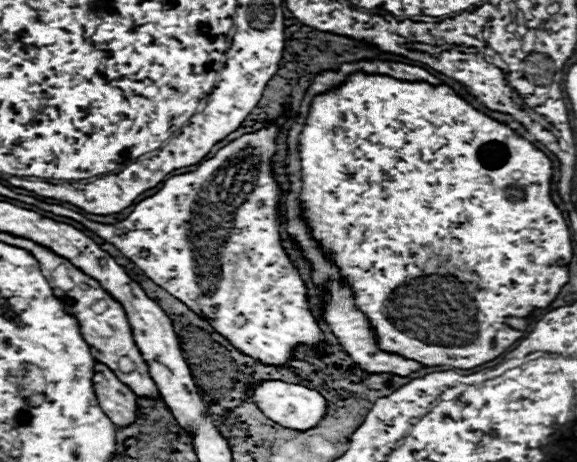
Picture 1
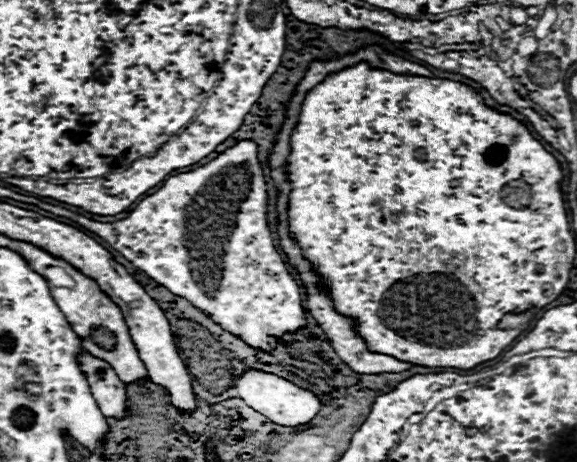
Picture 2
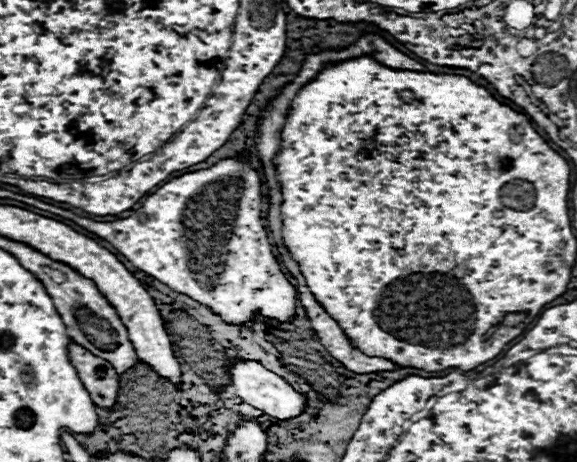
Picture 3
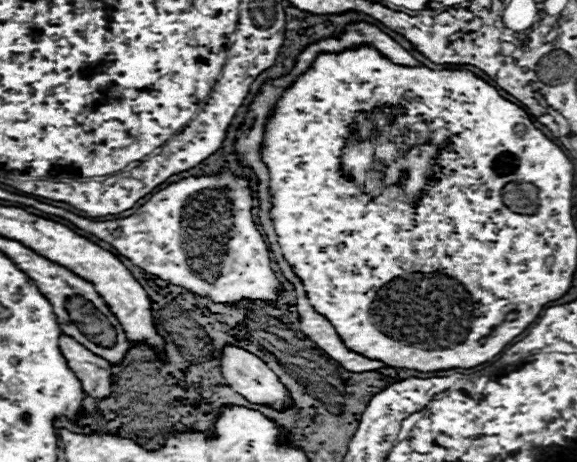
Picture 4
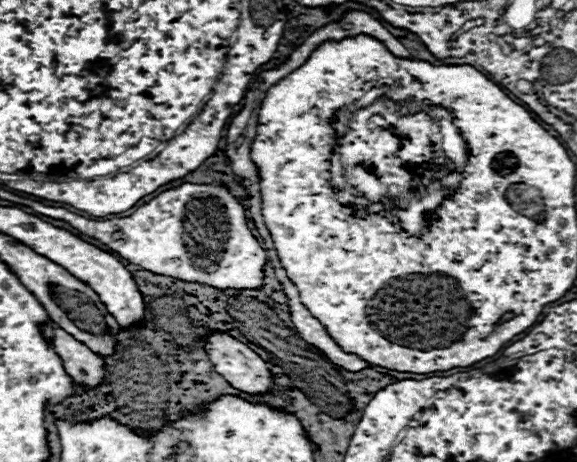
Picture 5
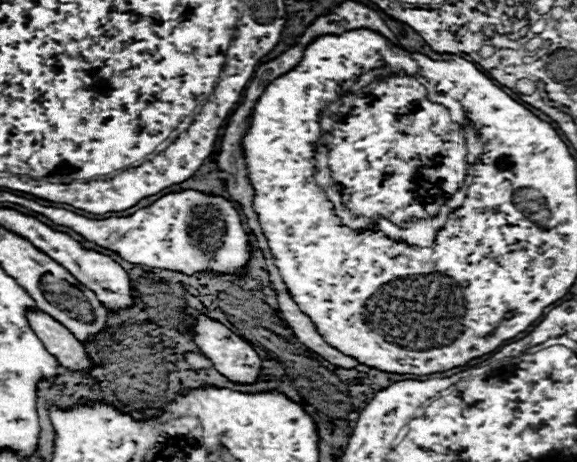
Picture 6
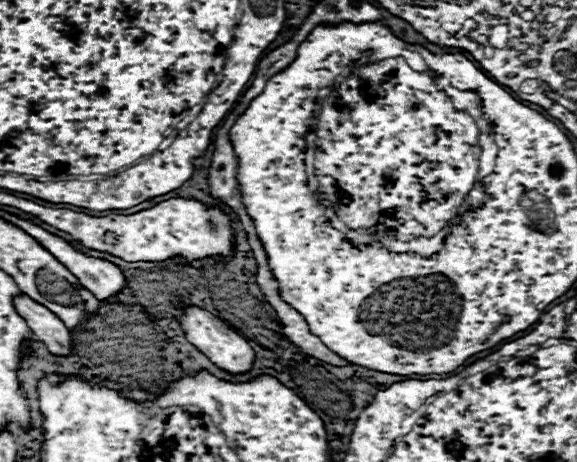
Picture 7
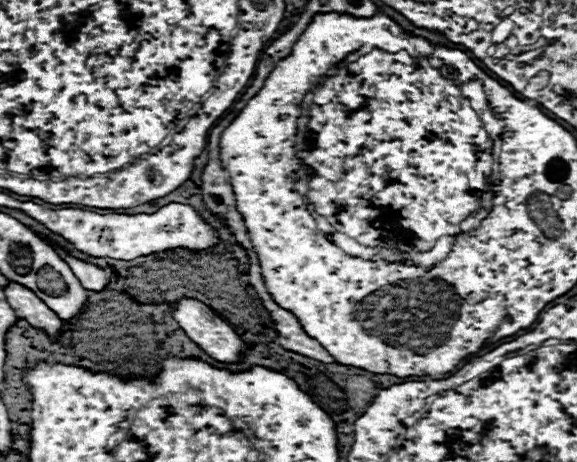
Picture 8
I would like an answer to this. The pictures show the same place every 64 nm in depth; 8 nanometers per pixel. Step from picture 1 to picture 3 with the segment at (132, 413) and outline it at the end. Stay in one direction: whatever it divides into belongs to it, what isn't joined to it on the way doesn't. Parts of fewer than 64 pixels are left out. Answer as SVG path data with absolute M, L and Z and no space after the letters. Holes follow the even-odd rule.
M76 342L68 344L68 354L72 366L80 374L80 380L90 392L92 402L102 408L112 408L118 394L116 370L106 360L90 354L86 348L82 348Z

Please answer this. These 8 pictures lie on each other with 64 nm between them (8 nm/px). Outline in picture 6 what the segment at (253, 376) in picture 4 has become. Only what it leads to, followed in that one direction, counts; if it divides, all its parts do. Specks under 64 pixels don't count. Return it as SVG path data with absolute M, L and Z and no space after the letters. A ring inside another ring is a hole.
M198 314L196 324L192 326L192 340L200 348L200 352L214 364L214 368L222 376L226 376L228 380L240 382L240 384L256 382L256 376L260 374L260 368L262 368L260 356L256 354L256 350L252 348L250 342L246 342L242 336L234 334L232 330L228 330L218 320L212 320L212 318L204 316L204 314Z

